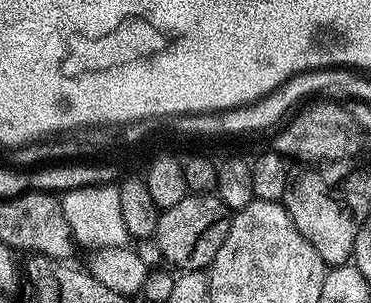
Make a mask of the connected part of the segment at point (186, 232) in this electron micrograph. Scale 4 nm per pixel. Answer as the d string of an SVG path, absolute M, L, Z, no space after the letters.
M188 192L181 203L160 212L153 241L159 244L159 253L168 261L168 266L176 265L179 271L206 270L217 251L221 251L221 243L225 243L231 218L227 204L215 193Z

